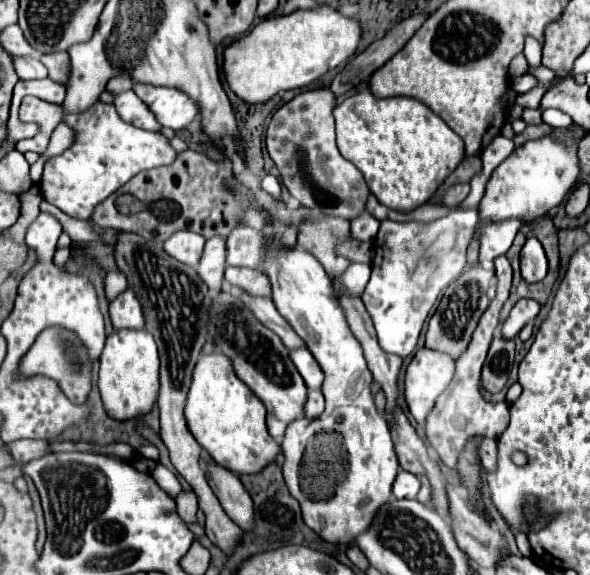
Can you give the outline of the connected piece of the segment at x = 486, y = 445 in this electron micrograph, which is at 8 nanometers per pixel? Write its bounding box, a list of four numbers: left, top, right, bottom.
[477,437,497,471]

